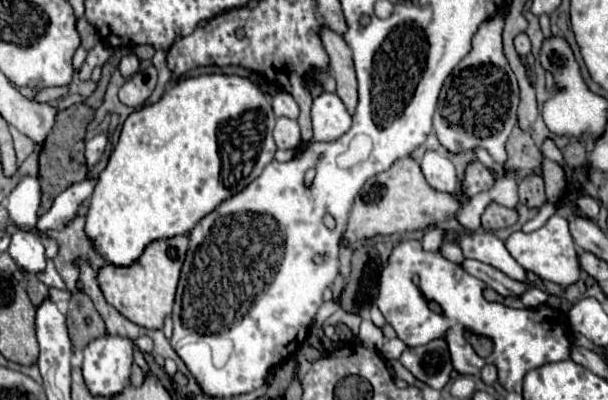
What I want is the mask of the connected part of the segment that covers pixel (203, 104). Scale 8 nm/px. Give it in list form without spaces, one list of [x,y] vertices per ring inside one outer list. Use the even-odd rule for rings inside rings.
[[[199,75],[199,77],[187,77],[181,79],[179,83],[175,83],[169,91],[163,93],[163,97],[149,107],[143,107],[141,111],[135,111],[127,117],[127,121],[123,123],[121,129],[121,137],[117,147],[111,151],[109,155],[109,163],[107,167],[101,171],[99,181],[95,185],[95,191],[91,195],[91,205],[87,211],[87,223],[85,223],[85,233],[89,237],[89,241],[93,243],[93,247],[97,249],[97,253],[105,259],[105,263],[111,263],[115,267],[129,267],[133,265],[145,251],[145,247],[153,241],[159,239],[171,239],[175,235],[187,235],[191,233],[191,229],[211,211],[215,211],[223,201],[227,201],[231,195],[241,193],[253,179],[257,179],[261,175],[261,171],[265,169],[265,165],[269,165],[273,161],[275,155],[275,141],[271,137],[271,131],[275,127],[275,115],[271,109],[271,103],[267,101],[267,97],[249,81],[237,75]]]

